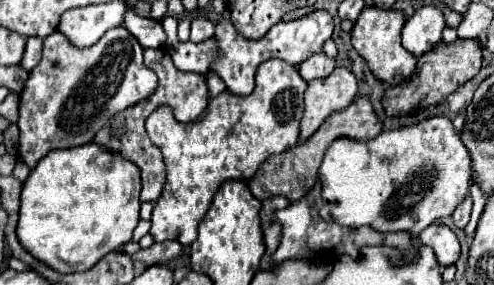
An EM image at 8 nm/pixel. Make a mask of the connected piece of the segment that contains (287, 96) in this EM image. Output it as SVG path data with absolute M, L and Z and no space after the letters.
M270 59L258 67L256 87L250 97L236 97L224 91L214 97L204 115L192 123L178 123L168 107L156 109L146 121L146 131L152 143L162 151L166 163L166 185L154 203L150 227L154 241L162 243L170 239L184 247L192 245L198 237L198 223L206 215L214 193L224 181L248 181L262 161L270 155L284 153L298 143L300 119L300 137L306 141L330 113L346 109L354 101L356 91L356 77L344 67L334 69L332 75L322 81L316 79L308 83L306 89L306 81L294 65Z

